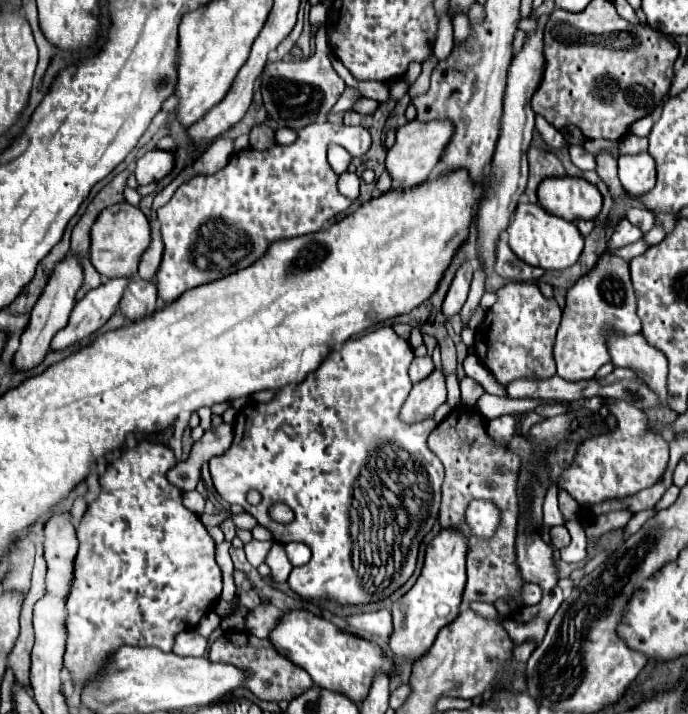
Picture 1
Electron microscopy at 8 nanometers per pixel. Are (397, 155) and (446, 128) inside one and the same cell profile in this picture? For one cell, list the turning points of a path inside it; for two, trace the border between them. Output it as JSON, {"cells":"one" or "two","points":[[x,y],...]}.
{"cells":"one","points":[[418,140]]}

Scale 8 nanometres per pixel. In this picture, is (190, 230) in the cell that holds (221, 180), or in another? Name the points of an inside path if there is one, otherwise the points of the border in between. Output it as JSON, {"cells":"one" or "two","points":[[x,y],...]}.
{"cells":"one","points":[[205,205]]}

